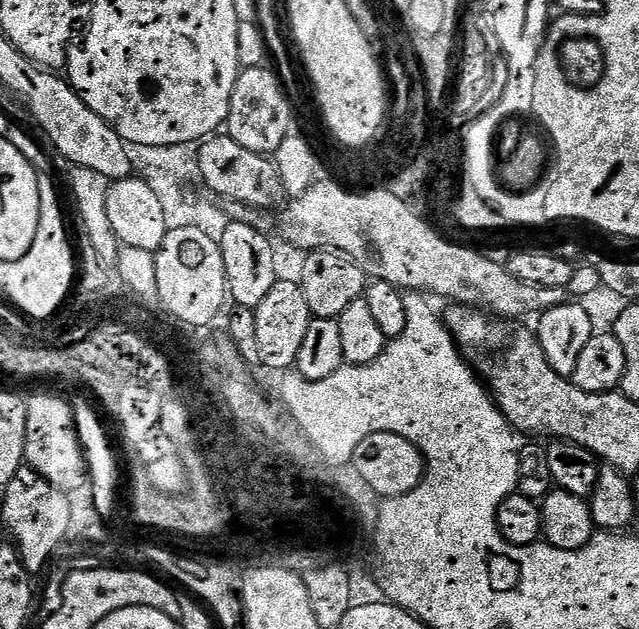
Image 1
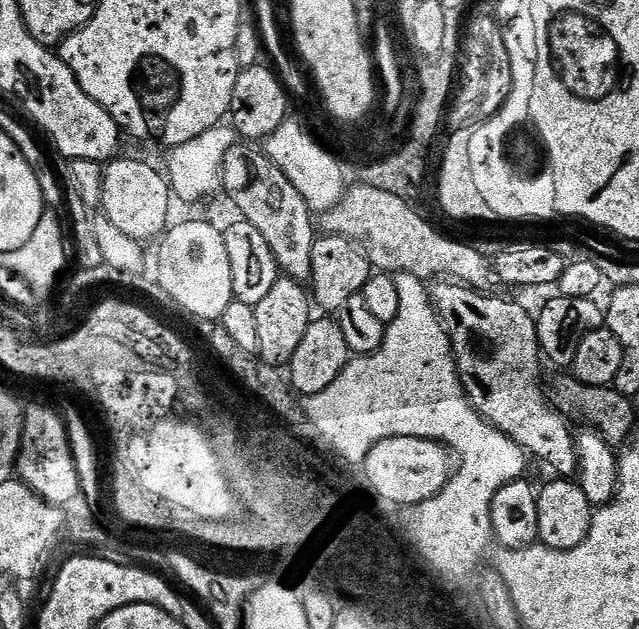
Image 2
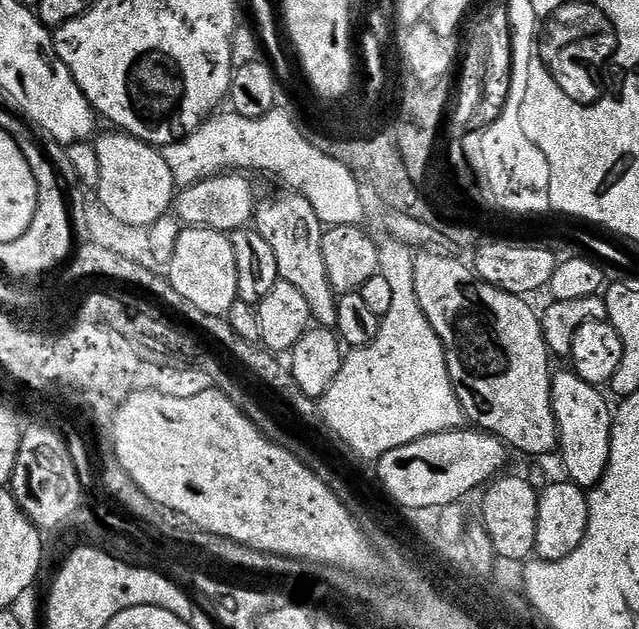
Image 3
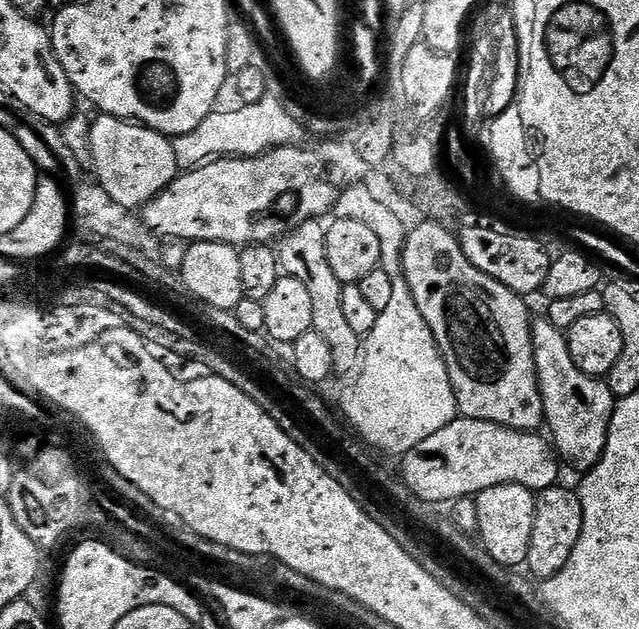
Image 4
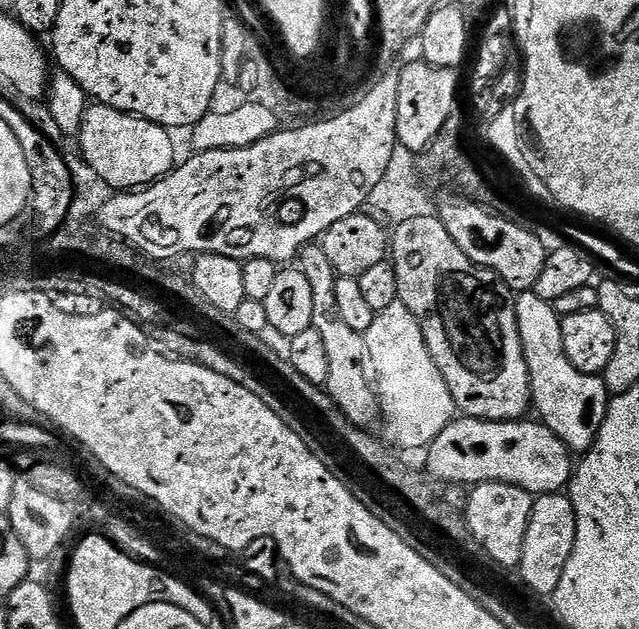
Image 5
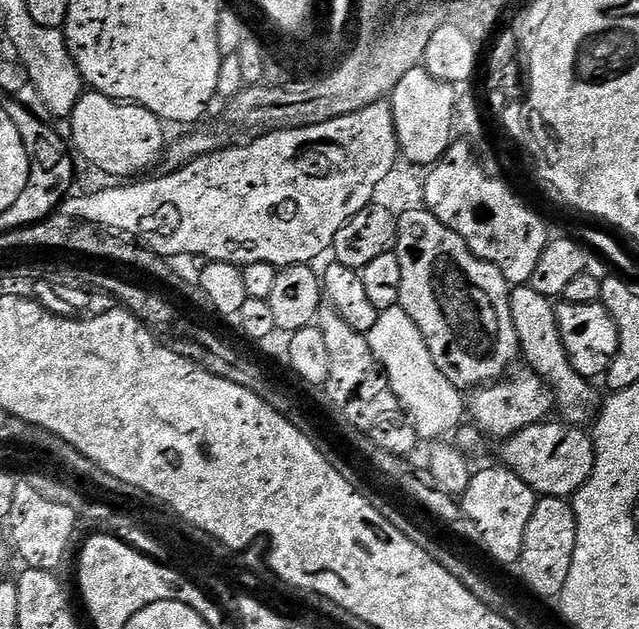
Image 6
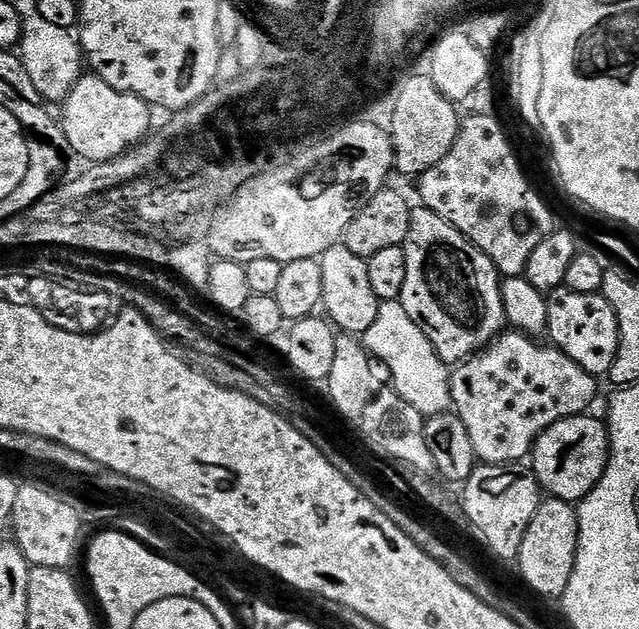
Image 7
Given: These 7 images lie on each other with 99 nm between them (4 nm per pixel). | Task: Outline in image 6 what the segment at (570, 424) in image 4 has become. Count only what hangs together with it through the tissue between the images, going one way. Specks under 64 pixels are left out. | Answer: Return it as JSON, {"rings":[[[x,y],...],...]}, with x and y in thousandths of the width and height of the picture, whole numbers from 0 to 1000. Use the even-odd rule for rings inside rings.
{"rings":[[[808,455],[797,463],[798,499],[804,506],[804,525],[811,531],[814,566],[818,577],[851,603],[858,618],[864,622],[869,647],[884,669],[903,677],[920,677],[931,669],[942,641],[926,618],[928,606],[922,599],[905,595],[898,582],[892,582],[892,569],[886,569],[886,556],[879,550],[879,537],[873,531],[870,510],[870,483],[842,461],[825,455]]]}

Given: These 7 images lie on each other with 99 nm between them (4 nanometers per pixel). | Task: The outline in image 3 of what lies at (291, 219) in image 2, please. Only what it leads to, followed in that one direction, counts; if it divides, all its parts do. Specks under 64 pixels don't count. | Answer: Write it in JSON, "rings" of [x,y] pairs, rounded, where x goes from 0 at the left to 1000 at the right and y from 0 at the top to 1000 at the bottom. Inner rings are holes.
{"rings":[[[444,302],[440,312],[408,316],[402,323],[397,361],[410,378],[416,378],[423,397],[429,397],[438,442],[454,448],[454,455],[462,455],[473,466],[473,474],[479,474],[490,510],[502,521],[524,523],[529,512],[529,466],[516,455],[516,442],[510,442],[510,415],[504,410],[504,378],[510,362],[498,340],[491,340],[491,328],[485,328],[485,321],[479,321],[479,315],[465,305]]]}

